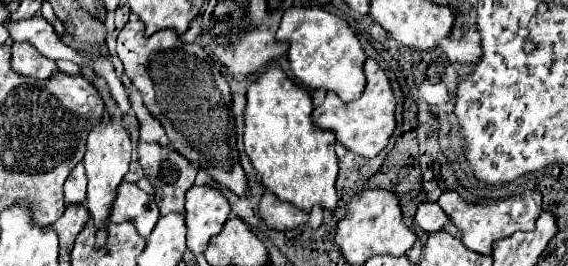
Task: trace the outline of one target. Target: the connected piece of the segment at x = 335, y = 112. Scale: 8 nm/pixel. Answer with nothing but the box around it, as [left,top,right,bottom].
[312,58,396,158]

